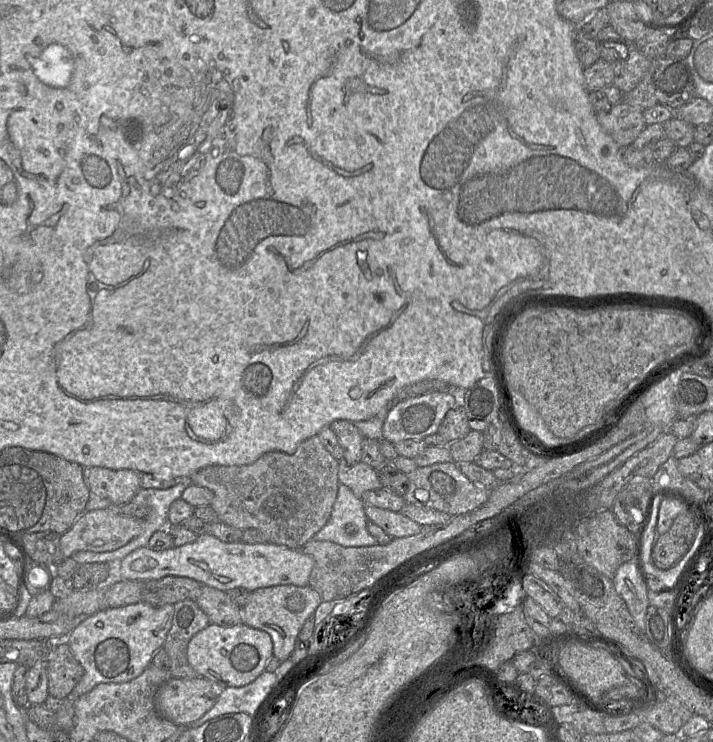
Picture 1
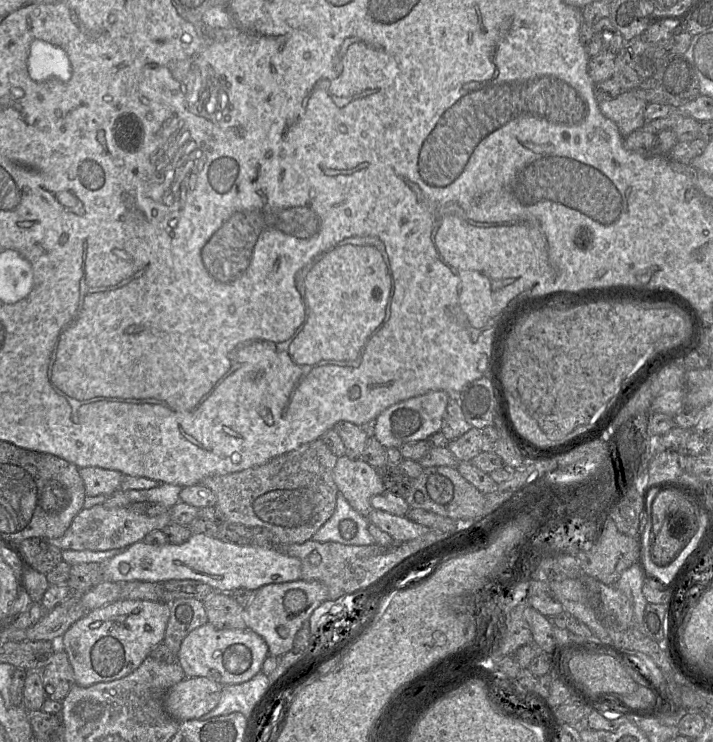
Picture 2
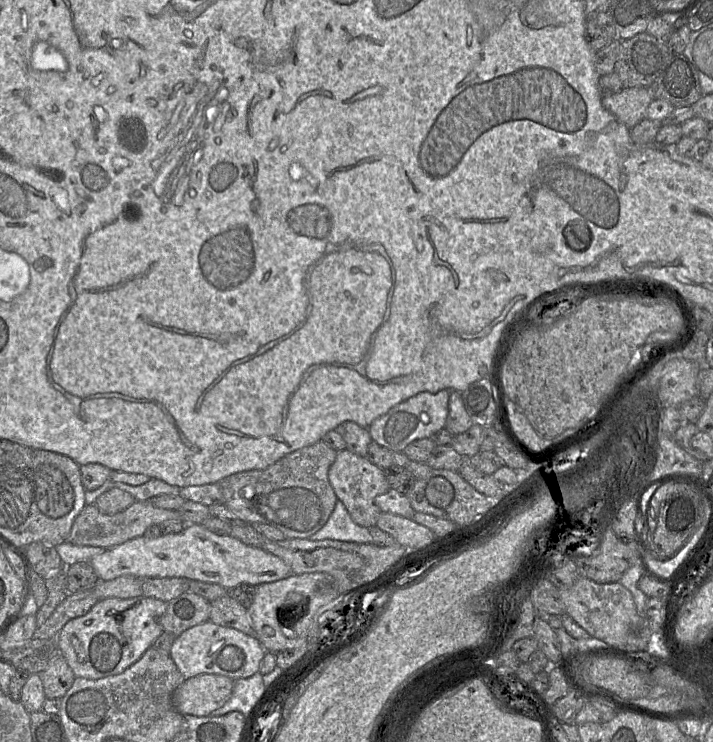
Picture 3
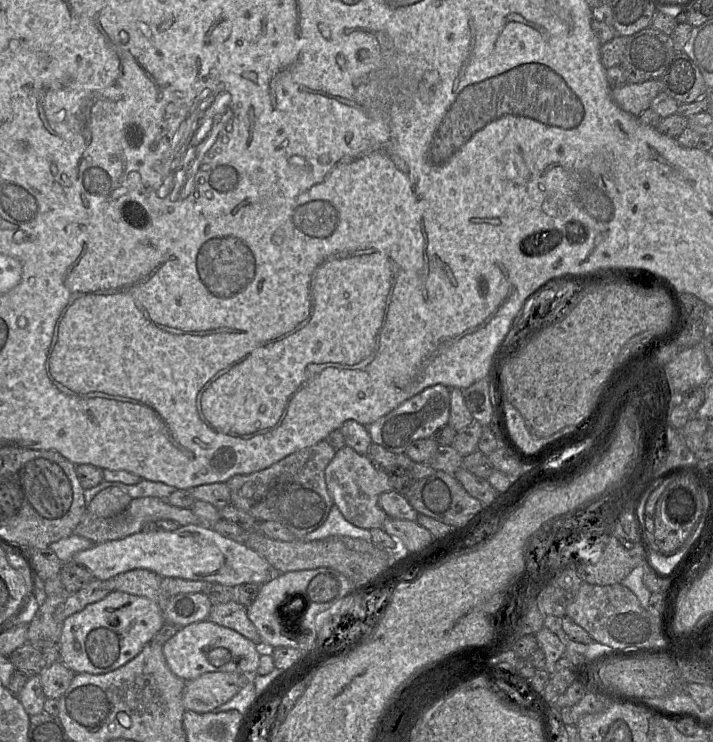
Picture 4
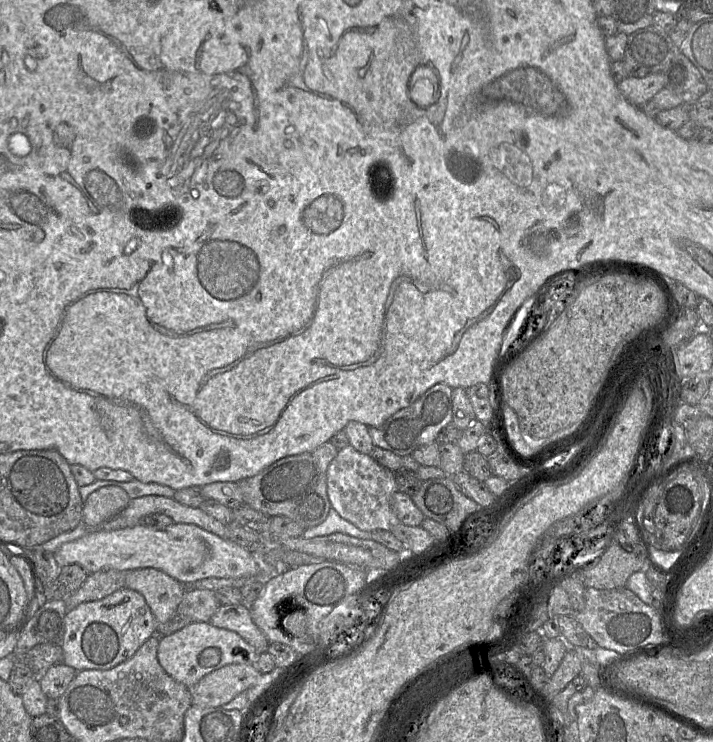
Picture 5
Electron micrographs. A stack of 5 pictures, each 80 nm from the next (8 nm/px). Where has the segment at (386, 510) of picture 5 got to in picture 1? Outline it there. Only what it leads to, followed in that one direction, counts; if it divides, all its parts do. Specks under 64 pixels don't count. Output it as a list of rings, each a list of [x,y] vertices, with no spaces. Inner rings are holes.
[[[344,458],[340,459],[337,475],[340,484],[347,486],[360,499],[366,491],[381,489],[376,471],[363,462],[350,464]]]

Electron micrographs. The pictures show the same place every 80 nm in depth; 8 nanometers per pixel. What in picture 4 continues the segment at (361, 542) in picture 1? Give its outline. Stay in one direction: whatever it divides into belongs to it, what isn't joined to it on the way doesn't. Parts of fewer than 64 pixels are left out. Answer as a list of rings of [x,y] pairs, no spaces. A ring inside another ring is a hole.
[[[335,505],[331,507],[326,521],[319,528],[308,533],[303,539],[317,541],[333,536],[345,536],[365,541],[371,540],[369,530],[349,523]]]

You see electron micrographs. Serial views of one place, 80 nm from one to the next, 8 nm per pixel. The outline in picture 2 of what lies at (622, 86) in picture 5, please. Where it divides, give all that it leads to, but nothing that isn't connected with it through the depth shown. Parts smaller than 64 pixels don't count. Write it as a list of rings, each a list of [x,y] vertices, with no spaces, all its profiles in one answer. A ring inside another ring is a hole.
[[[623,91],[610,101],[598,103],[601,113],[613,121],[623,138],[645,124],[644,111],[647,102],[635,91]]]

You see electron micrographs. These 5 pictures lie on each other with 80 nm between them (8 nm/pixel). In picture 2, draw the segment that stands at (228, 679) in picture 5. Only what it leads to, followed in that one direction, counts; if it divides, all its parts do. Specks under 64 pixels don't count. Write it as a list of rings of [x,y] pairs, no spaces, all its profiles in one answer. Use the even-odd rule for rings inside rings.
[[[186,677],[164,699],[167,713],[178,721],[200,719],[220,702],[223,685],[206,677]]]

